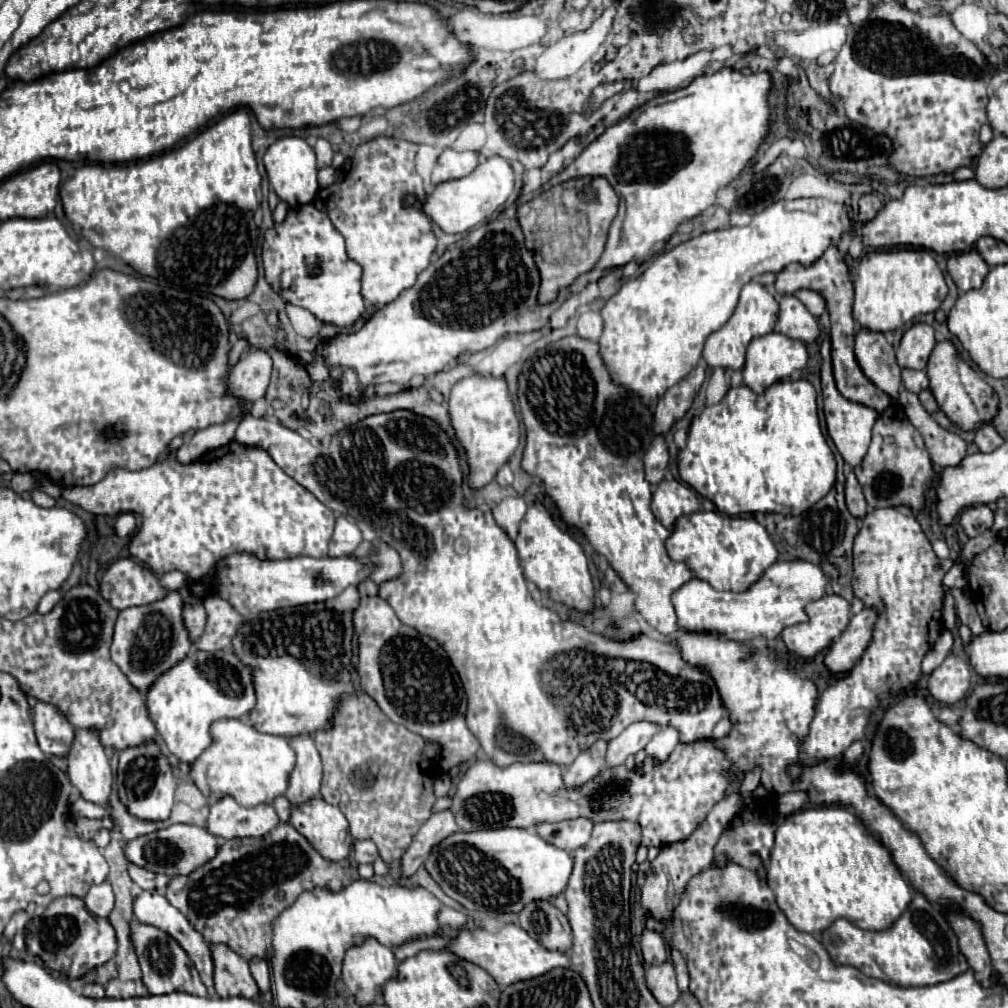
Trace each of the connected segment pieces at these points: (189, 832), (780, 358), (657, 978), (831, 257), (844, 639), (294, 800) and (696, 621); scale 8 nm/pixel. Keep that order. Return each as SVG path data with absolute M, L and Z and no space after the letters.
M173 824L159 832L151 832L131 840L125 846L125 856L129 862L147 868L151 872L159 872L165 876L179 876L179 874L191 874L193 870L201 868L205 862L213 860L217 850L219 850L217 838L209 834L205 828L193 824Z
M769 332L765 336L753 338L753 342L747 346L747 356L745 356L745 366L743 366L743 382L755 392L763 394L765 388L769 388L777 380L785 380L791 376L793 370L801 370L807 364L807 350L801 340L787 338L779 332Z
M671 960L657 964L657 966L649 966L645 972L645 980L647 980L647 988L653 992L659 1004L671 1006L673 1002L677 1002L679 988L677 988L675 968Z
M829 246L829 250L825 250L825 254L817 262L813 262L813 266L797 266L797 262L793 266L785 266L785 270L777 272L777 280L775 280L773 286L779 294L793 294L799 288L807 288L807 290L819 292L825 298L829 322L831 322L833 376L835 376L837 390L847 400L865 404L865 406L875 408L879 412L885 410L889 404L893 404L893 398L889 394L885 394L873 382L869 382L869 378L863 374L863 370L861 370L861 366L859 366L859 362L853 354L853 344L855 344L855 320L853 320L853 314L851 314L853 282L851 282L851 276L849 276L849 266L845 262L845 256L839 252L837 246Z
M863 608L851 618L845 632L831 644L829 654L825 656L825 664L831 672L849 672L861 660L861 654L871 642L875 622L875 608Z
M299 734L297 738L287 738L289 746L297 754L293 774L289 774L289 786L285 796L291 804L303 804L317 796L321 786L321 758L315 748L311 734Z
M775 562L761 574L749 590L731 592L731 590L715 590L709 582L691 578L681 588L671 594L671 602L677 612L677 624L685 632L707 632L719 634L727 640L735 640L741 644L749 644L753 640L773 640L781 634L785 626L793 626L807 620L805 604L817 600L825 594L827 576L821 566L811 562Z

